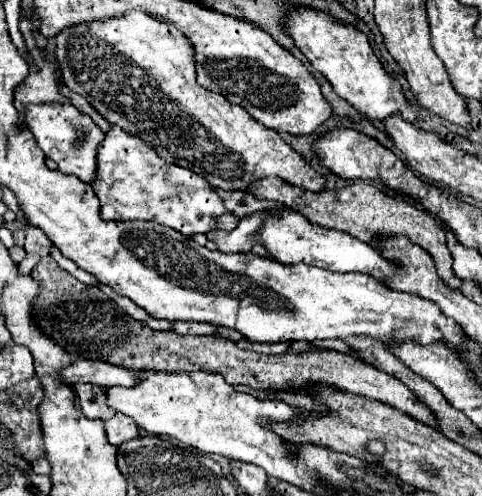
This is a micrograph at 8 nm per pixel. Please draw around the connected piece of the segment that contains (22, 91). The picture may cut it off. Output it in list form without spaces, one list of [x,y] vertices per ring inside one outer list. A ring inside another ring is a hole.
[[[31,18],[19,20],[19,30],[25,38],[27,52],[31,56],[33,68],[29,70],[29,76],[15,88],[15,108],[19,112],[17,126],[27,128],[25,124],[25,106],[27,104],[69,104],[71,100],[61,94],[59,90],[59,78],[55,74],[55,64],[45,58],[45,52],[35,44],[33,40],[33,22]]]

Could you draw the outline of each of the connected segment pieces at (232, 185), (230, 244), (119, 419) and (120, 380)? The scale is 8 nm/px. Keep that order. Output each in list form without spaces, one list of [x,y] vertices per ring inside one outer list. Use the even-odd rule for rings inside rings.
[[[133,12],[133,16],[121,16],[121,20],[99,20],[69,28],[55,38],[55,44],[55,58],[65,86],[83,96],[105,120],[141,138],[161,160],[185,166],[209,180],[211,186],[223,190],[239,190],[241,184],[265,176],[279,176],[293,186],[315,192],[325,190],[325,178],[317,174],[277,132],[257,124],[245,108],[229,104],[221,94],[213,94],[197,84],[193,48],[173,24],[153,20],[145,12]]]
[[[261,212],[241,218],[241,224],[229,234],[213,230],[207,234],[207,238],[215,242],[221,252],[255,252],[265,256],[265,250],[259,244],[253,244],[253,232],[257,232],[257,224],[261,224]]]
[[[115,414],[113,418],[105,420],[105,434],[107,434],[109,444],[119,446],[131,438],[137,438],[139,428],[137,428],[137,424],[133,424],[133,420],[129,420],[129,416]]]
[[[75,360],[61,370],[61,378],[67,384],[89,382],[97,386],[133,386],[137,382],[133,370],[117,368],[101,360]]]

